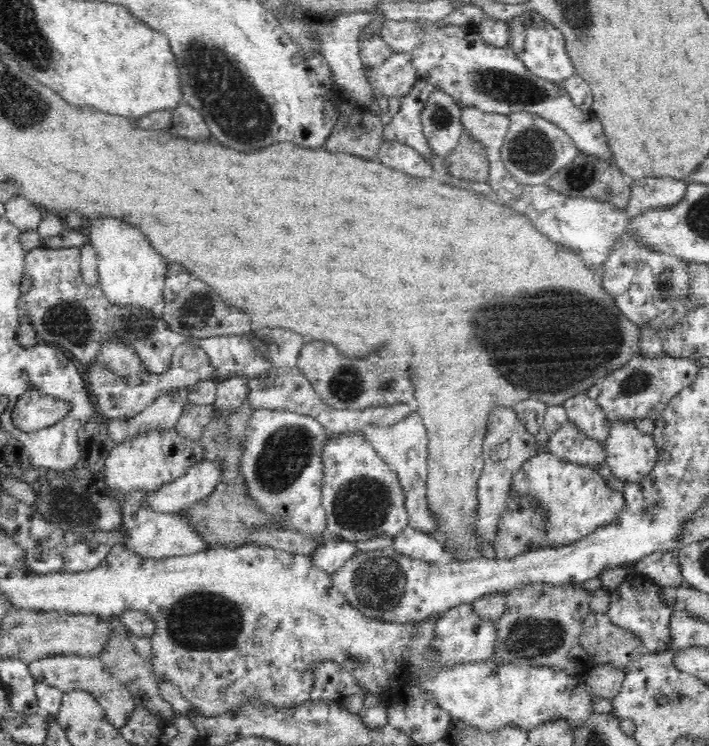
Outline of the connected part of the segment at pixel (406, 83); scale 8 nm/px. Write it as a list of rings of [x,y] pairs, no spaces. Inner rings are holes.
[[[394,53],[384,64],[367,71],[377,96],[385,92],[389,97],[405,97],[418,82],[408,53]]]

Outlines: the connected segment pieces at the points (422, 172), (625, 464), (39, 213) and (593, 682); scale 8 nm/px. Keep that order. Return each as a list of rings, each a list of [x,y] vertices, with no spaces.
[[[383,140],[376,158],[384,164],[408,172],[410,176],[430,178],[435,171],[434,166],[414,148],[398,141]]]
[[[612,417],[609,437],[604,442],[611,472],[626,483],[646,478],[658,456],[653,434],[638,430],[635,420]]]
[[[23,196],[10,198],[8,202],[5,202],[5,209],[8,220],[22,233],[36,232],[45,217],[45,212],[40,207]]]
[[[595,664],[584,676],[592,698],[598,696],[598,698],[613,700],[621,691],[625,671],[615,669],[610,665]]]

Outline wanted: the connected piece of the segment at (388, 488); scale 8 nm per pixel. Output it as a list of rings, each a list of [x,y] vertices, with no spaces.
[[[358,432],[332,435],[323,452],[325,488],[323,507],[329,534],[346,541],[372,540],[378,535],[396,536],[409,525],[406,491],[398,473],[382,460]]]

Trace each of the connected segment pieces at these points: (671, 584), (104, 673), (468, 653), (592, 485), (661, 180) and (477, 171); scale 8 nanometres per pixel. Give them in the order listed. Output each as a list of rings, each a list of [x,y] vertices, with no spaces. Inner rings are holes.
[[[671,552],[646,556],[631,566],[636,574],[650,577],[664,588],[680,588],[686,586],[679,562]]]
[[[95,653],[94,656],[54,655],[34,660],[29,664],[29,669],[37,681],[45,681],[46,684],[54,685],[64,692],[70,692],[74,688],[92,692],[101,701],[109,720],[112,720],[118,728],[121,728],[126,722],[127,716],[130,716],[130,712],[134,710],[138,701],[136,696],[126,688],[126,685],[109,671],[100,653]]]
[[[464,603],[447,609],[441,614],[440,623],[437,624],[436,647],[442,652],[441,660],[444,660],[446,664],[468,660],[486,662],[497,653],[498,629],[497,620],[481,618],[473,603]]]
[[[548,450],[522,465],[514,475],[512,487],[517,492],[537,493],[544,505],[549,507],[552,512],[549,536],[553,539],[553,546],[558,547],[582,540],[601,526],[617,522],[626,508],[624,488],[615,488],[594,467],[568,461]]]
[[[657,173],[640,176],[631,184],[631,199],[626,209],[636,213],[643,209],[678,204],[689,185],[684,177],[658,176]]]
[[[466,131],[451,155],[445,157],[445,164],[452,175],[466,181],[487,182],[490,176],[487,146]]]

